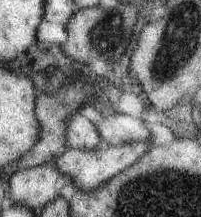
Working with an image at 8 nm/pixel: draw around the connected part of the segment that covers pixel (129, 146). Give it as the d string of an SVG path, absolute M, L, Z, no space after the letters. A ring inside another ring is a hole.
M127 142L116 146L100 145L96 150L67 148L54 158L54 166L70 178L77 190L90 192L111 179L116 173L135 163L150 147L147 142Z

